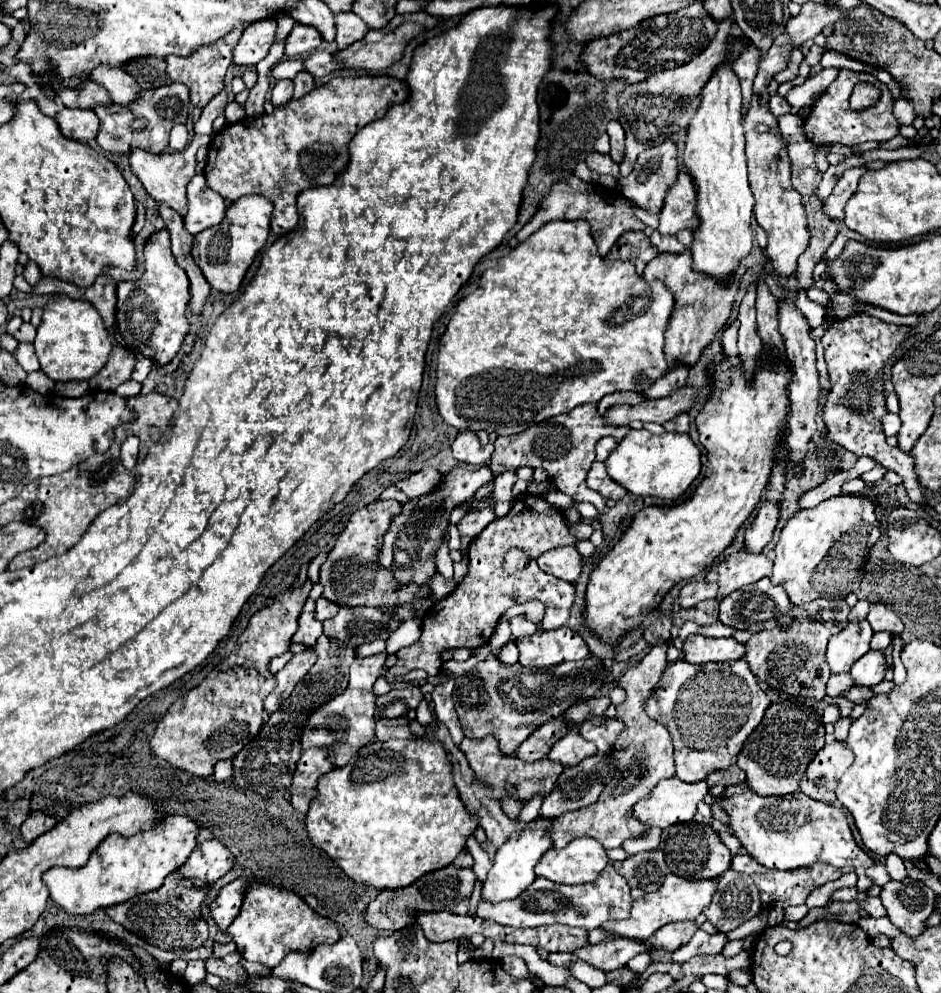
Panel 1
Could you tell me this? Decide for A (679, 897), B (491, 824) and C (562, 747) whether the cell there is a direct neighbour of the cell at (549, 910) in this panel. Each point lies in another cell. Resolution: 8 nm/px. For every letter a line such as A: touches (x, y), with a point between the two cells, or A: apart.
A: touches (620, 919)
B: apart
C: apart

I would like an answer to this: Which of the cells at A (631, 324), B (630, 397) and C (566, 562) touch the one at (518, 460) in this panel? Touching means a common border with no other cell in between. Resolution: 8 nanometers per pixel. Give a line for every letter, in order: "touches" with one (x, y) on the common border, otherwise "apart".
A: touches (548, 419)
B: touches (598, 410)
C: apart

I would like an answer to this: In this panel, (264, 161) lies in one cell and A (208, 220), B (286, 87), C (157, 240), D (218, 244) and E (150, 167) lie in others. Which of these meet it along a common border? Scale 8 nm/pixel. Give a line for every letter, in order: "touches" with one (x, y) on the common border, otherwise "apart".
A: touches (213, 190)
B: touches (284, 105)
C: apart
D: touches (260, 196)
E: touches (212, 139)

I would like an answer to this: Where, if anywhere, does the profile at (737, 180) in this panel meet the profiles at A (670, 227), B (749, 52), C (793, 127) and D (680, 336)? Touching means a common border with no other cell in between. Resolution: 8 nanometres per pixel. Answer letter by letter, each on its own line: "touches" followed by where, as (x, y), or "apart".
A: touches (696, 197)
B: touches (739, 85)
C: apart
D: touches (702, 271)

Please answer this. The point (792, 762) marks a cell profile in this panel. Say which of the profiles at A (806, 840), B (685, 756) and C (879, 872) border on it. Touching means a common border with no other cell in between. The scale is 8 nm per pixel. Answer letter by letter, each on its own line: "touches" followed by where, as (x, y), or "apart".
A: touches (771, 795)
B: touches (752, 731)
C: apart

